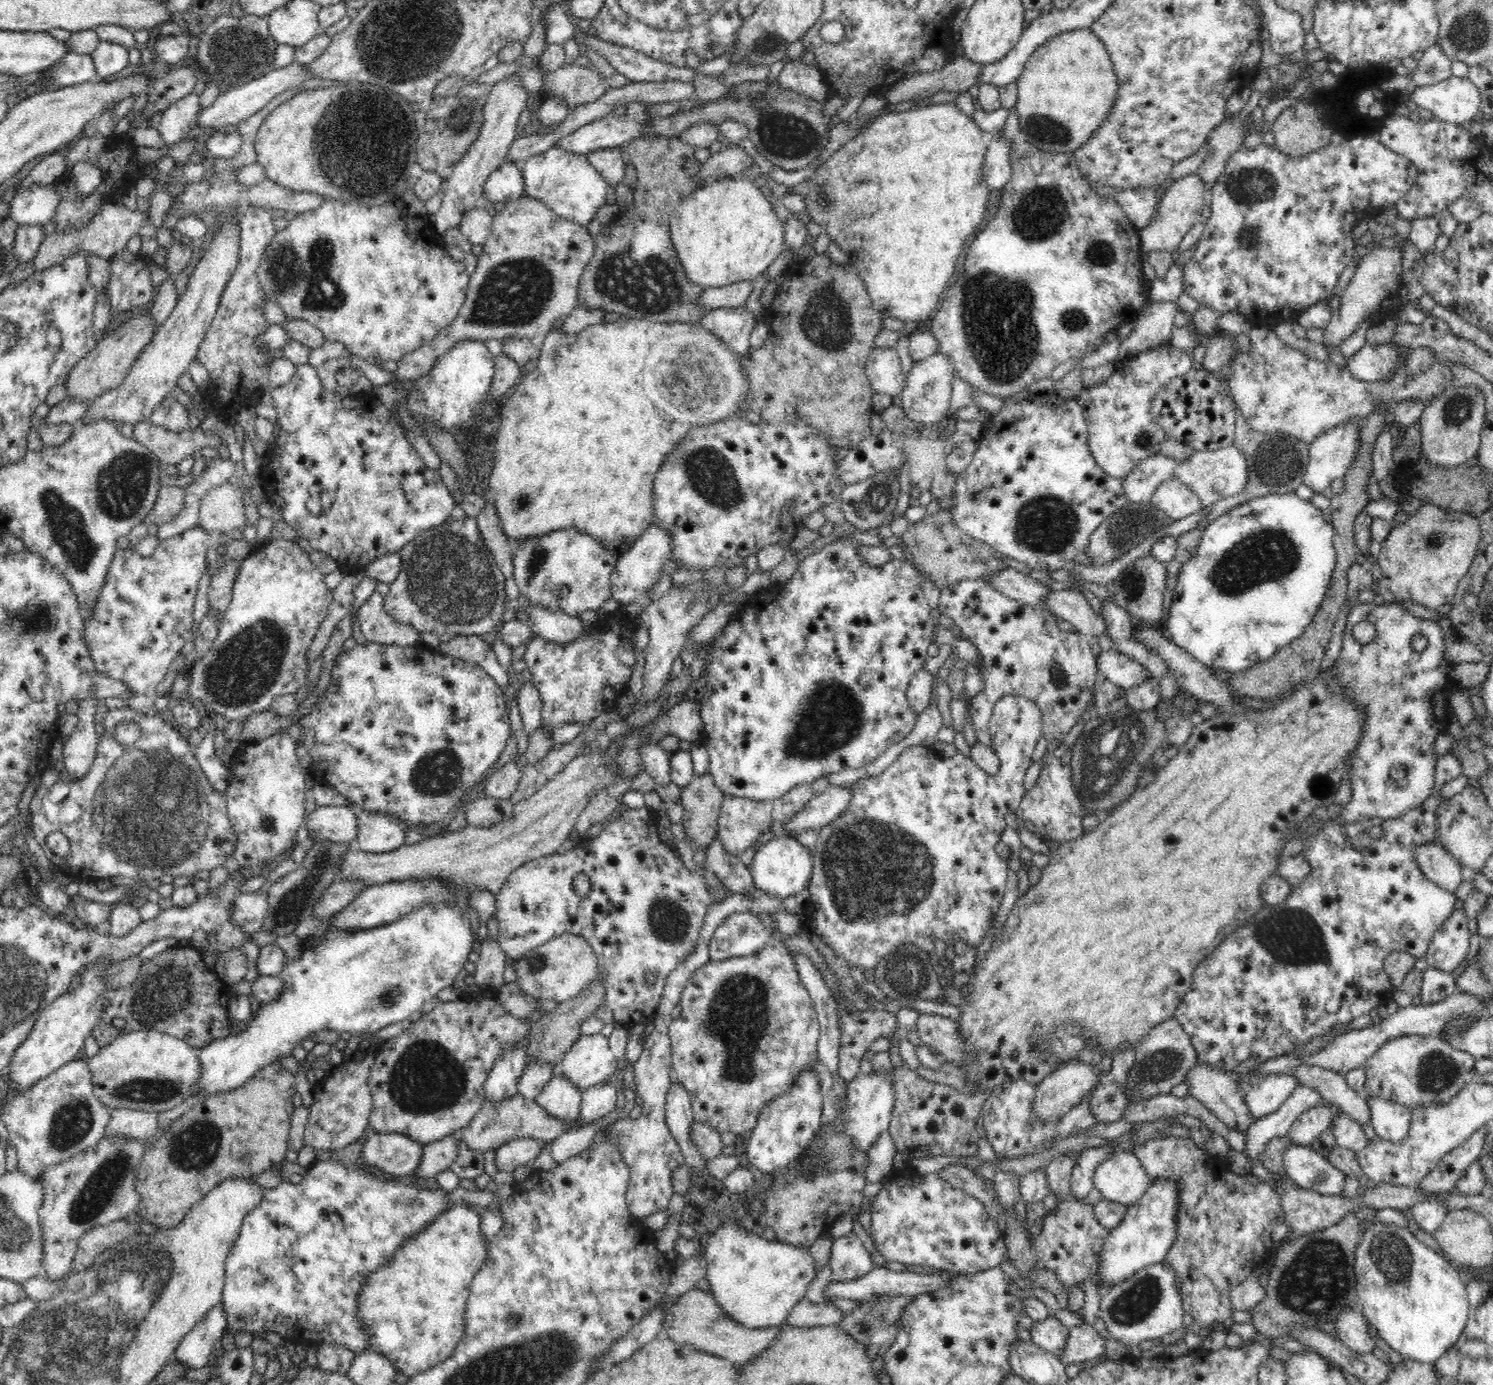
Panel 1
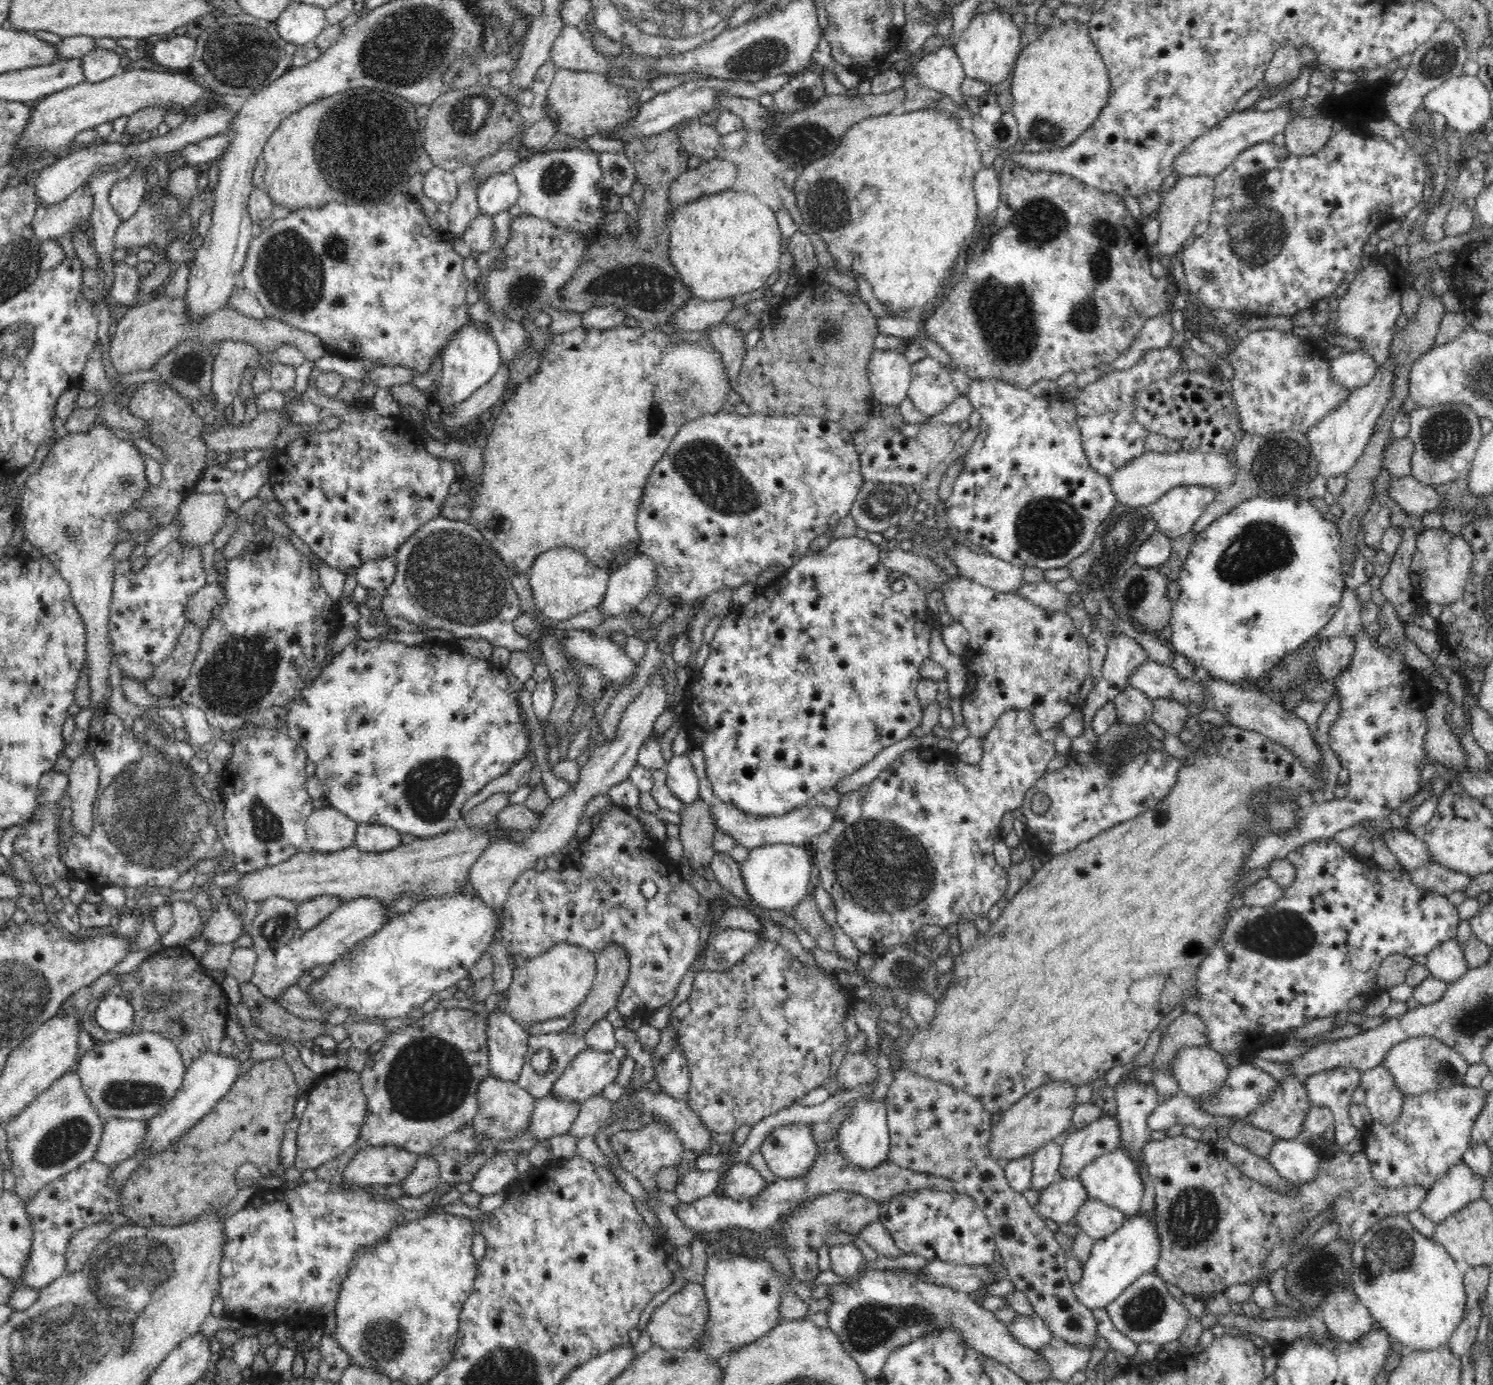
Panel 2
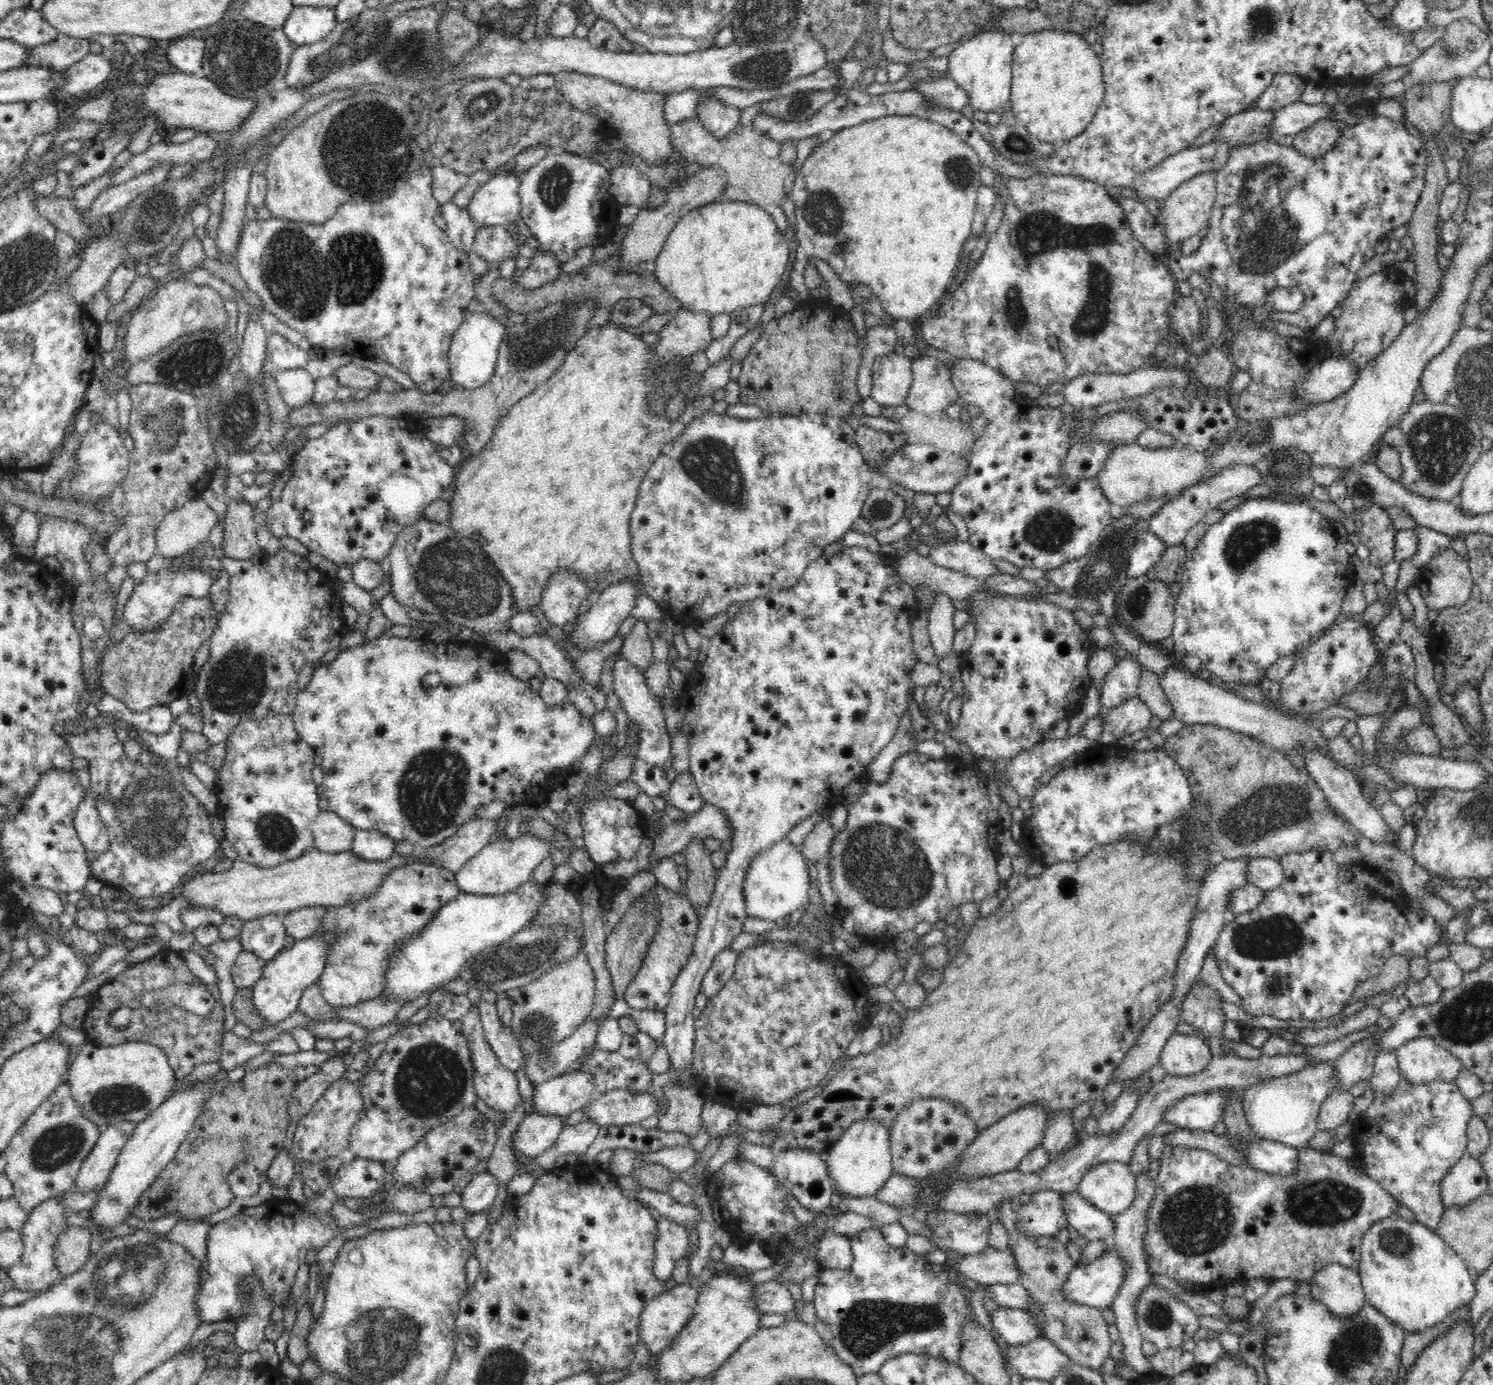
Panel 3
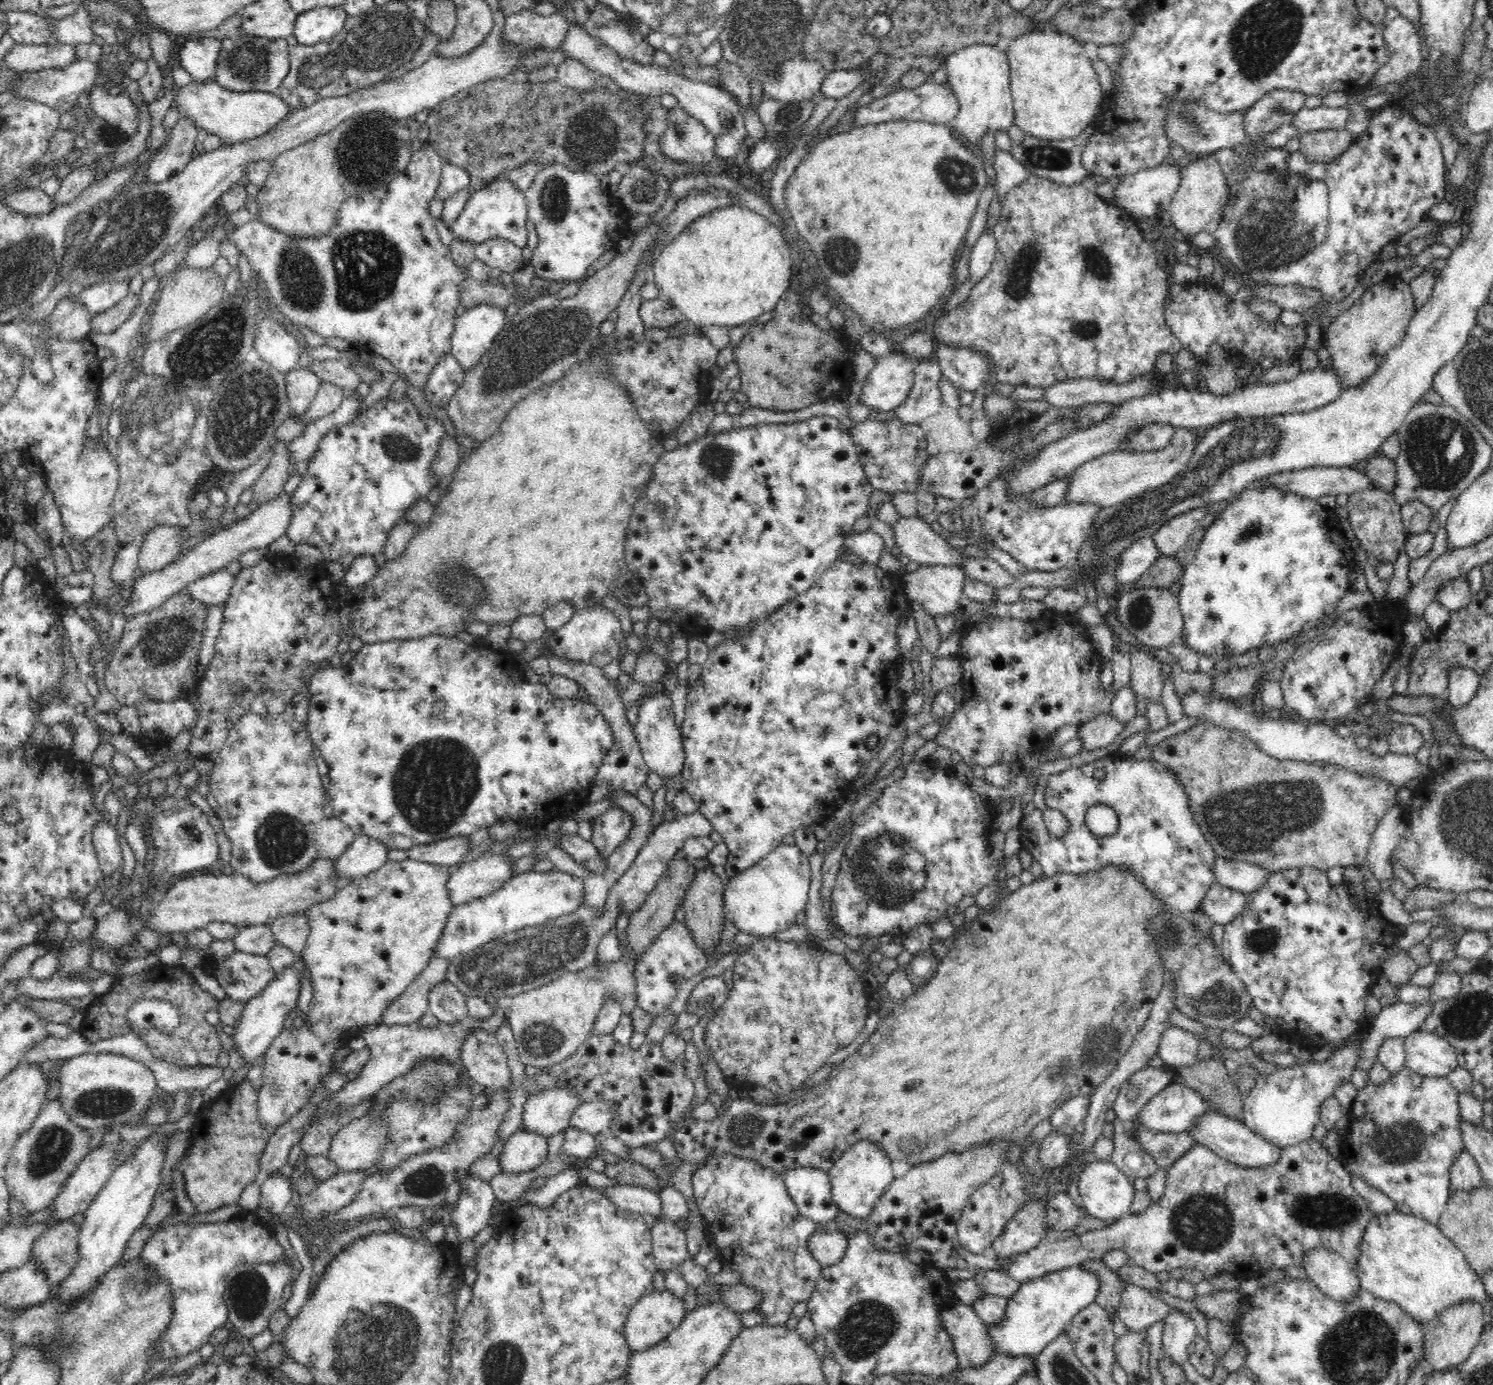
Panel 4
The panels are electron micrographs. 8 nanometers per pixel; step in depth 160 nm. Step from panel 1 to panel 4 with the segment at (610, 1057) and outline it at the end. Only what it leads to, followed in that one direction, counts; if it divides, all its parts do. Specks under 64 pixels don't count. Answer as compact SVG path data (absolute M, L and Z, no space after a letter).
M552 1087L527 1096L522 1113L522 1127L549 1139L568 1128L572 1114L581 1106L576 1091Z

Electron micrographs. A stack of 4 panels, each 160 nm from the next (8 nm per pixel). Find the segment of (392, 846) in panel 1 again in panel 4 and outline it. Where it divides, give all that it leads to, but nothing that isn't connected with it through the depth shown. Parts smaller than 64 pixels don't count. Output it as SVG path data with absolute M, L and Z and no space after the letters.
M356 835L347 850L335 861L338 882L344 885L379 870L389 861L389 852L389 848L378 840Z

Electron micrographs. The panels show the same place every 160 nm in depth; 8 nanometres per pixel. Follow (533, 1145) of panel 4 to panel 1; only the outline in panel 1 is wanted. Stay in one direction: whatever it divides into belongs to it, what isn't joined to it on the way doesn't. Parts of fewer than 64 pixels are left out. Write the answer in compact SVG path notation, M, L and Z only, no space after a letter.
M555 1063L552 1078L549 1078L535 1100L548 1115L568 1121L570 1124L580 1124L582 1091L566 1079L562 1073L561 1063Z

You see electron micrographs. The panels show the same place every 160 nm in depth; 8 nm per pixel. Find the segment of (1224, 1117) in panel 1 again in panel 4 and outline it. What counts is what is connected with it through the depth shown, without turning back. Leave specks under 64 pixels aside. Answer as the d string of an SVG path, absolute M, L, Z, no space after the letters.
M1172 1026L1162 1034L1159 1044L1159 1056L1164 1061L1164 1067L1184 1068L1199 1061L1198 1045L1200 1040L1192 1032Z

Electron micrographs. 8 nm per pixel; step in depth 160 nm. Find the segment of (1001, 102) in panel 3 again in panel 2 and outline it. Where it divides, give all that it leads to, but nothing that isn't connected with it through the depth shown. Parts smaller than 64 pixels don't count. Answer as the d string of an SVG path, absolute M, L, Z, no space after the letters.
M994 8L986 14L978 14L970 21L962 36L953 45L960 58L965 77L978 79L990 84L990 88L998 91L1008 85L1015 62L1020 51L1020 32L1008 8Z

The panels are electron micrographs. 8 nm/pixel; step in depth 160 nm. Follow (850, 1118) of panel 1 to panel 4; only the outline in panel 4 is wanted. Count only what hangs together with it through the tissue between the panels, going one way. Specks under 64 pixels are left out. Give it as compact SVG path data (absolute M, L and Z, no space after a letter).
M859 1140L852 1147L847 1148L838 1160L830 1167L833 1199L839 1211L850 1216L866 1219L876 1206L876 1202L886 1192L890 1183L895 1179L892 1173L892 1161L886 1151L872 1140Z

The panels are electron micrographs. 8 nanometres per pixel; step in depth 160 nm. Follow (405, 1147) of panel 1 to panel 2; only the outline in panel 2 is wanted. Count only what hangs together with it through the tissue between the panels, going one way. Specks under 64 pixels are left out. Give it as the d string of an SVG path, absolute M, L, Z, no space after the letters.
M396 1145L361 1148L344 1170L344 1180L356 1186L399 1185L414 1170L419 1155Z

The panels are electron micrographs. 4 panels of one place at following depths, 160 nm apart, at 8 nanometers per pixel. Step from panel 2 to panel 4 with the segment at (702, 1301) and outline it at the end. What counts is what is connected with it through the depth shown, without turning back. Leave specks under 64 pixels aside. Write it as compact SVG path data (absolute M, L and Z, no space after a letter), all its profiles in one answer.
M664 1289L662 1292L655 1290L646 1296L640 1297L637 1300L635 1308L632 1308L629 1313L628 1319L625 1325L625 1340L629 1345L632 1352L642 1352L646 1349L654 1347L659 1344L662 1340L665 1340L676 1328L680 1327L684 1318L686 1317L687 1309L685 1306L684 1298L676 1297L674 1293L670 1292L668 1289Z

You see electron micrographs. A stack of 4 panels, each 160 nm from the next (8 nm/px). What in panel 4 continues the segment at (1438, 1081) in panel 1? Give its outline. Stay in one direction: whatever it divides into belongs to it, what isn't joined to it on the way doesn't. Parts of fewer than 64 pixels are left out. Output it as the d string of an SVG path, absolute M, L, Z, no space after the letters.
M1417 1030L1404 1038L1405 1066L1427 1076L1448 1076L1459 1066L1455 1048L1434 1032Z

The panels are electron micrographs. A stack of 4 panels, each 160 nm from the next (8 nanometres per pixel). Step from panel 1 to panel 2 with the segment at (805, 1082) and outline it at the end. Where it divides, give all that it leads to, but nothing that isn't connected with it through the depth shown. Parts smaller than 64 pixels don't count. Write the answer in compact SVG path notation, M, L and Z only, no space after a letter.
M790 1123L776 1128L758 1148L768 1168L781 1179L803 1175L814 1162L818 1143L804 1123Z

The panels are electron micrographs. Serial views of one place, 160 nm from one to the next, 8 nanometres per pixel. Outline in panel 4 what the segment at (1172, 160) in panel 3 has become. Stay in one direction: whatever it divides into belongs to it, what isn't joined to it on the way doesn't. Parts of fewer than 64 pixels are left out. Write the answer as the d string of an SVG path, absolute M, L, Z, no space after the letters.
M1177 163L1160 164L1124 176L1116 187L1115 205L1126 209L1133 216L1151 217L1166 211L1178 190L1182 170Z

